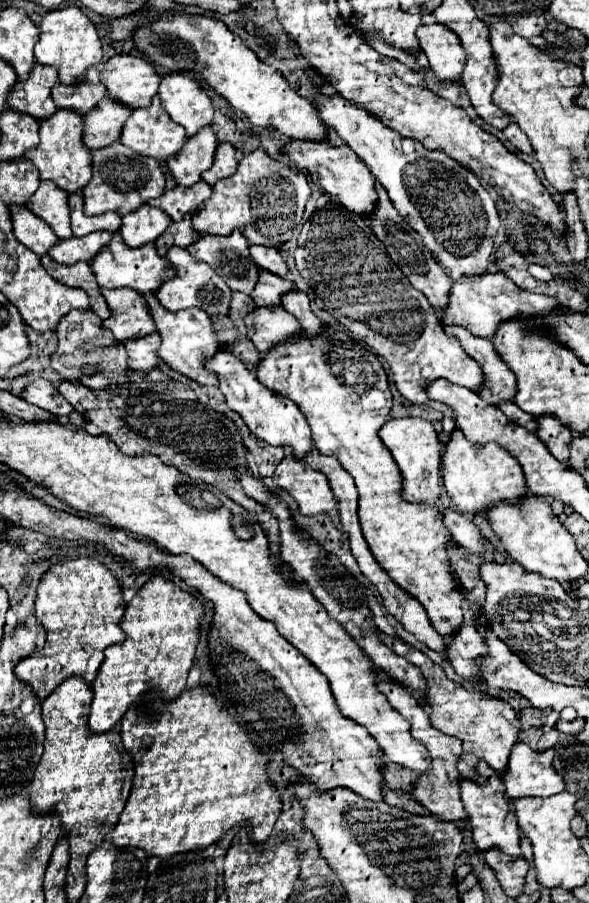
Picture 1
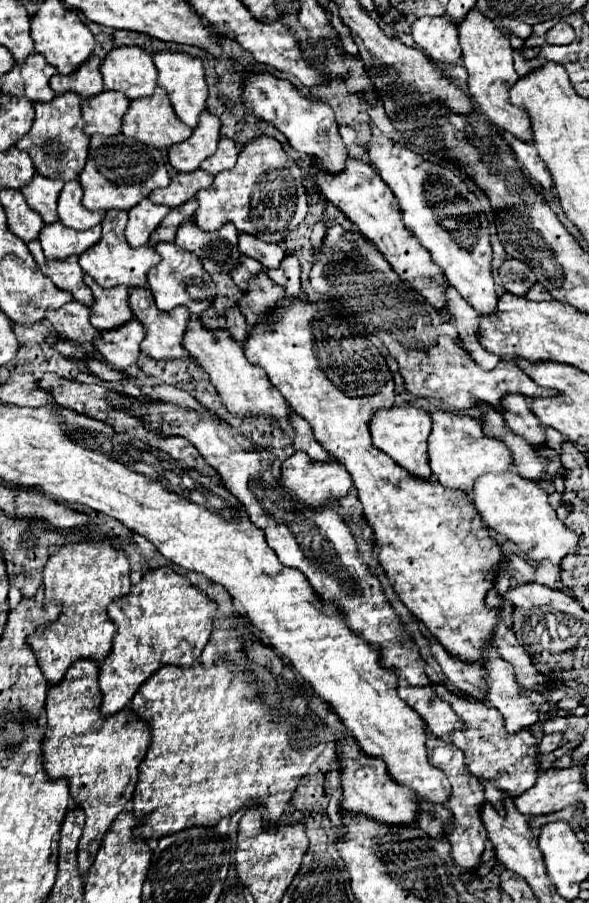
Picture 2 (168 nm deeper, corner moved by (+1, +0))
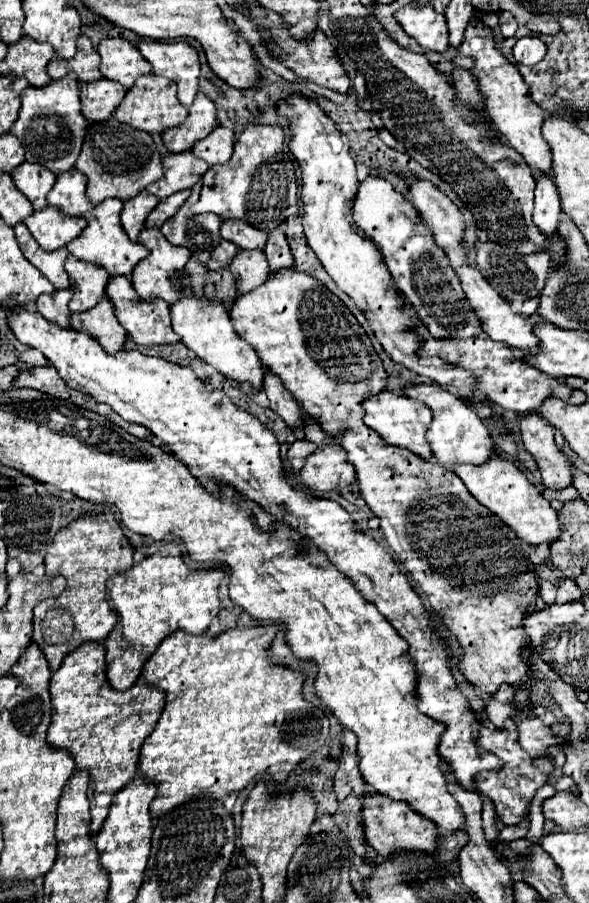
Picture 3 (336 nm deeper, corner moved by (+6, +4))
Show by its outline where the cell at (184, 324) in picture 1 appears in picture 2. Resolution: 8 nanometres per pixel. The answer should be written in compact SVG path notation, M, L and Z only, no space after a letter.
M141 287L141 289L131 289L129 293L129 307L133 311L133 315L145 325L147 329L147 335L141 343L141 351L149 357L153 357L155 361L177 361L177 359L189 359L193 361L193 357L189 357L189 353L185 351L183 347L183 337L185 337L185 331L187 331L187 325L189 325L189 319L191 319L191 311L185 309L185 307L175 307L173 311L159 311L155 307L155 301L153 301L153 295L149 291L149 287Z

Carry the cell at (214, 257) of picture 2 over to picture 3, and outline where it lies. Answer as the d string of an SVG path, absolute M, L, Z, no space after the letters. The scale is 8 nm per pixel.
M182 207L162 225L162 233L172 245L182 245L190 251L212 251L220 239L220 217L212 213L188 217Z

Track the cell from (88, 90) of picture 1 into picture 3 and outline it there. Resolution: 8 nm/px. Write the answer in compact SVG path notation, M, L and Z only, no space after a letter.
M78 37L78 51L72 59L68 59L68 69L74 71L84 83L100 79L100 55L88 37Z

